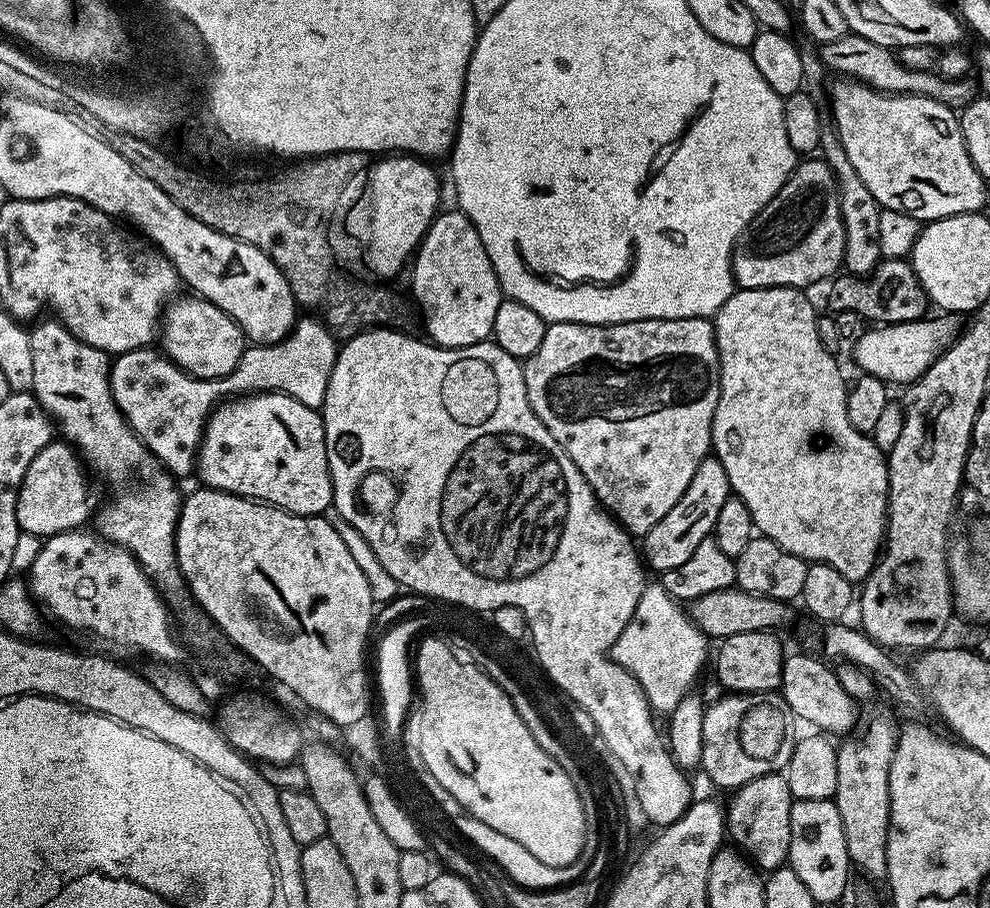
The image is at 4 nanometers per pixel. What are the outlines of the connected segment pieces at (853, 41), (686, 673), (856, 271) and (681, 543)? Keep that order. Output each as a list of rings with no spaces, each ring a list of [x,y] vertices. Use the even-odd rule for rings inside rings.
[[[849,34],[840,38],[838,42],[819,45],[818,53],[829,73],[836,72],[832,74],[840,78],[858,80],[876,92],[934,98],[953,110],[963,110],[974,98],[974,84],[971,79],[945,80],[935,71],[910,70],[900,61],[899,55],[893,49],[878,46],[878,42],[870,42],[861,36]]]
[[[648,582],[642,590],[642,598],[638,598],[638,606],[634,606],[630,622],[622,634],[618,634],[610,655],[640,683],[653,713],[670,714],[695,689],[692,687],[704,663],[710,660],[708,644],[709,637],[665,590],[663,583]]]
[[[830,126],[820,129],[820,152],[836,178],[837,188],[840,192],[840,209],[842,210],[843,228],[846,234],[844,243],[843,267],[849,275],[866,276],[876,268],[882,259],[880,250],[879,223],[881,206],[858,177],[854,166],[851,166],[836,131]]]
[[[714,454],[708,455],[694,470],[694,478],[690,478],[690,486],[686,486],[686,494],[674,502],[672,509],[666,513],[662,522],[650,526],[650,530],[642,538],[642,559],[649,569],[656,574],[666,570],[674,570],[674,566],[682,566],[682,562],[690,559],[690,554],[698,550],[698,545],[709,539],[718,522],[718,513],[722,506],[733,495],[730,482],[726,478],[726,466]]]

